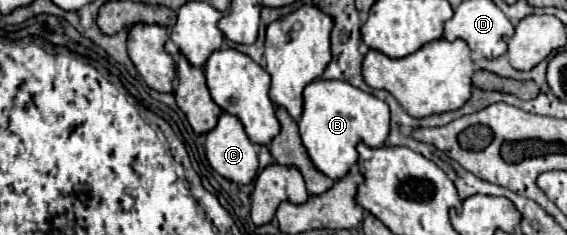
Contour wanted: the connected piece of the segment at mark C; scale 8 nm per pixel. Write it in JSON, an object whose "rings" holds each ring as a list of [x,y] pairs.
{"rings":[[[222,114],[218,120],[218,126],[206,134],[206,158],[210,166],[224,178],[236,182],[236,184],[250,184],[258,172],[258,152],[254,144],[248,140],[242,122],[232,114]]]}

